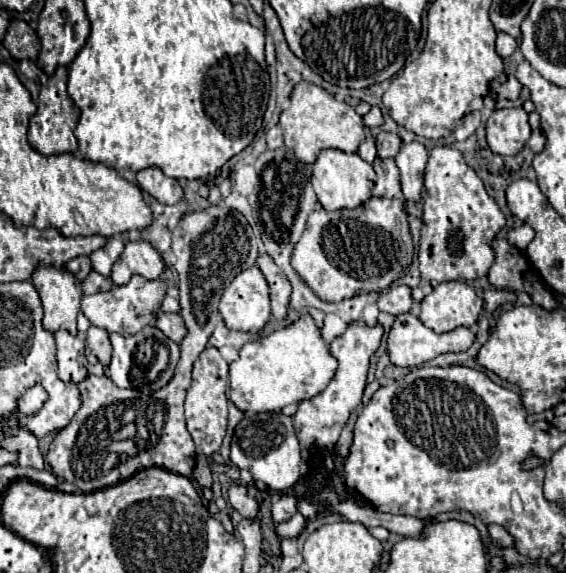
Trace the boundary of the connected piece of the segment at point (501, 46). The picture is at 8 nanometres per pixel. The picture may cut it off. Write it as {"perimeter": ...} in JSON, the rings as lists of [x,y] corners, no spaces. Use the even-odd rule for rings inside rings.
{"perimeter":[[[498,32],[496,36],[496,52],[502,56],[502,58],[508,58],[514,50],[516,50],[516,40],[510,36],[510,34],[504,34],[504,32]]]}

